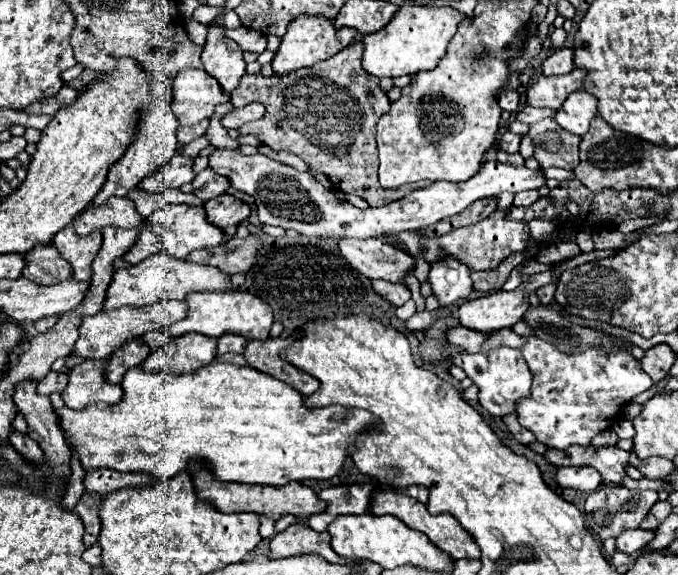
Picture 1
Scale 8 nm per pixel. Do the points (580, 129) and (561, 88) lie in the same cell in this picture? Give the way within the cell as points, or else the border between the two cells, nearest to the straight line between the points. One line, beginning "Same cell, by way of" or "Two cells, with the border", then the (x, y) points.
Two cells, with the border (556, 111), (559, 111), (561, 109), (563, 102), (567, 100), (569, 94), (584, 89)

